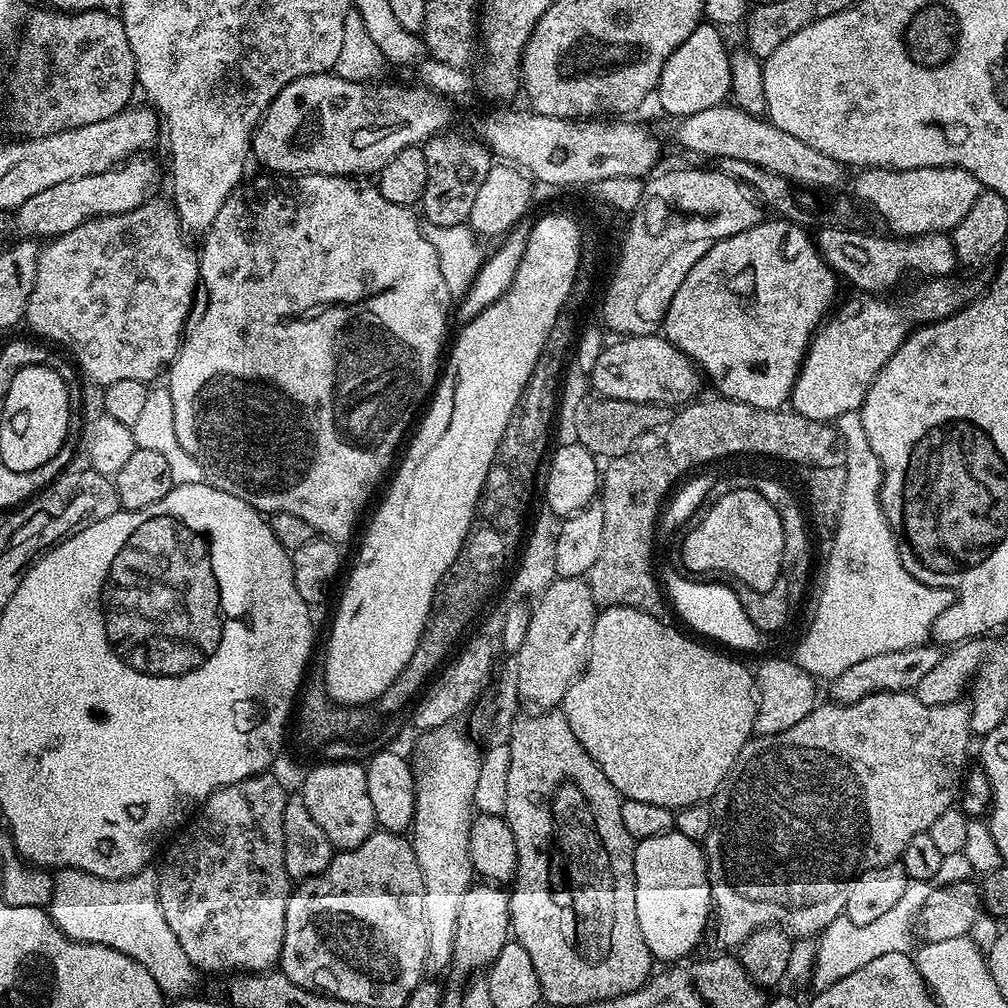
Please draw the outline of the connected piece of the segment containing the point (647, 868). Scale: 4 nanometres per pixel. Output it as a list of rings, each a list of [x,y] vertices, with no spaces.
[[[675,830],[641,840],[637,843],[634,854],[634,878],[636,879],[634,906],[638,906],[638,927],[642,929],[642,938],[646,938],[646,946],[652,951],[653,957],[657,961],[668,960],[664,962],[680,962],[691,957],[693,955],[691,952],[699,946],[704,931],[707,928],[709,931],[710,917],[714,912],[705,849],[697,841],[686,838]]]

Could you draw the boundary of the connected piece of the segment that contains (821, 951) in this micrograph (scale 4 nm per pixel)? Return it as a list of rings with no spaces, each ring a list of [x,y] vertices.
[[[914,880],[909,883],[906,894],[898,898],[898,902],[887,914],[882,914],[874,922],[866,922],[866,926],[854,926],[847,916],[834,918],[819,933],[816,944],[816,961],[813,964],[811,987],[819,990],[834,986],[838,978],[846,978],[846,974],[854,974],[854,970],[866,966],[866,962],[874,962],[874,958],[882,958],[882,954],[908,952],[913,947],[914,921],[920,915],[920,907],[930,898],[933,885],[926,880]]]

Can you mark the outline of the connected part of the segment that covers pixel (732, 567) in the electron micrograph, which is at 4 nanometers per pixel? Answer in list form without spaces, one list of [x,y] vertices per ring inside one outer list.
[[[738,489],[725,496],[717,496],[707,505],[703,516],[701,524],[693,523],[687,529],[688,537],[680,552],[689,573],[725,572],[725,577],[746,582],[746,586],[754,586],[754,590],[759,592],[770,590],[778,583],[782,576],[784,545],[782,518],[778,518],[778,510],[774,510],[762,494]]]

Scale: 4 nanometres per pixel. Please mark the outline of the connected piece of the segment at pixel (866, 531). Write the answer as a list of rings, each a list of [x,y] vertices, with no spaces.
[[[848,411],[840,415],[836,421],[840,423],[840,428],[844,432],[848,432],[848,444],[852,446],[848,458],[850,466],[848,466],[844,514],[838,525],[835,539],[826,552],[828,565],[824,568],[825,580],[822,580],[821,585],[825,591],[824,600],[818,596],[814,600],[815,606],[820,609],[819,615],[810,616],[812,625],[809,626],[804,641],[797,646],[794,653],[795,662],[798,666],[802,666],[802,670],[806,670],[821,681],[824,679],[824,682],[832,681],[835,676],[850,670],[850,666],[863,662],[865,658],[874,658],[874,654],[916,648],[925,643],[932,635],[932,627],[938,614],[942,614],[954,603],[954,593],[951,588],[935,588],[918,582],[918,578],[914,578],[910,570],[902,566],[900,545],[896,543],[896,535],[892,532],[892,527],[889,526],[880,504],[880,488],[883,480],[881,462],[870,446],[859,411]]]

